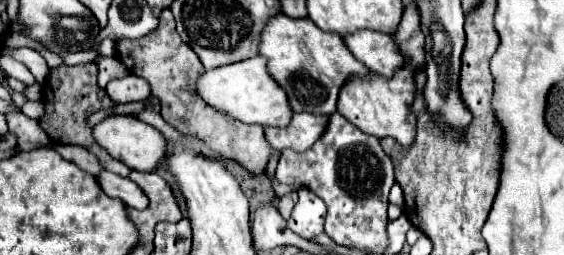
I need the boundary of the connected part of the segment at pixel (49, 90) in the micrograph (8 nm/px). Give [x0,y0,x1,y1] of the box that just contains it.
[41,64,131,176]

